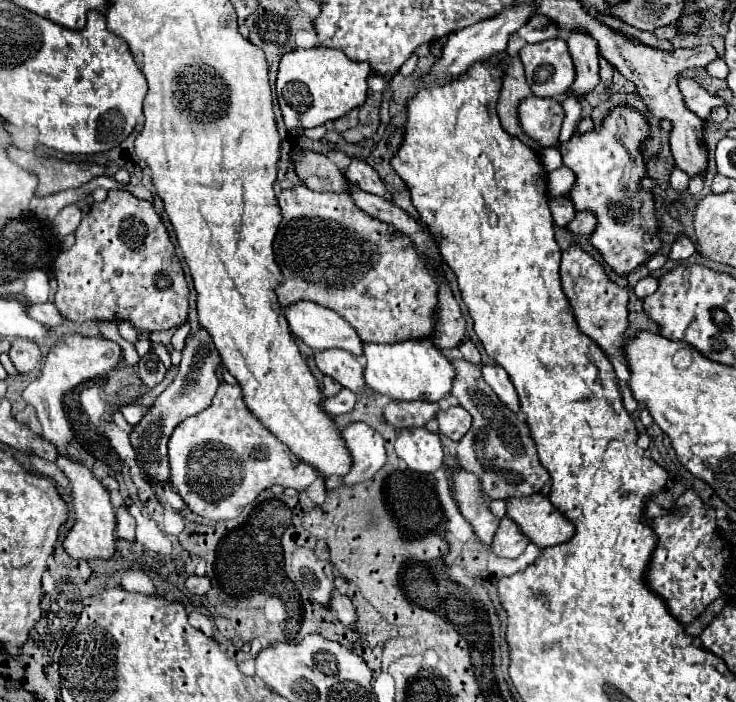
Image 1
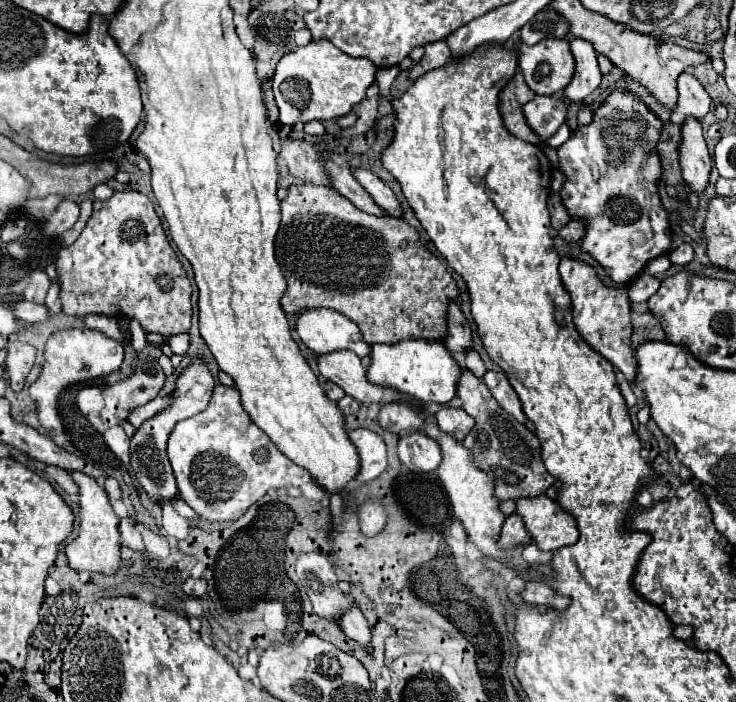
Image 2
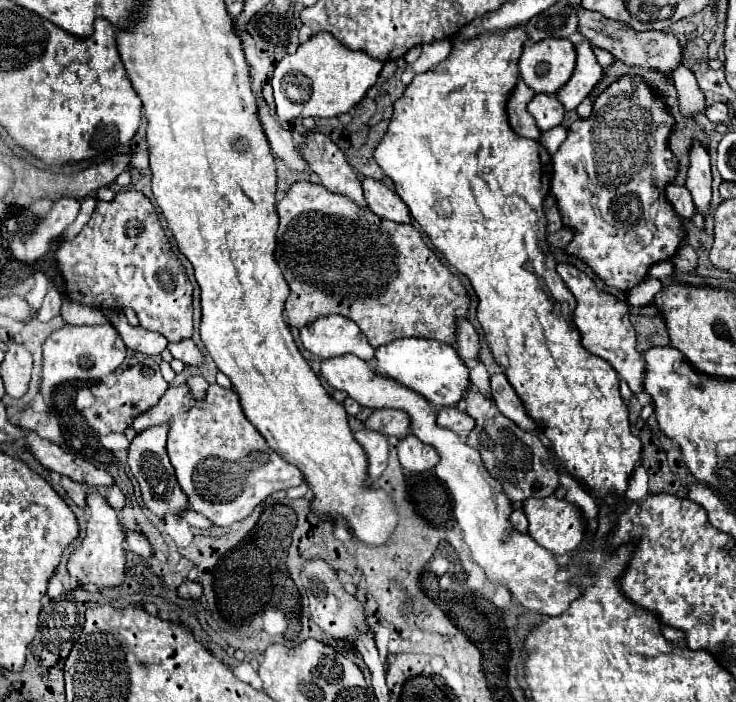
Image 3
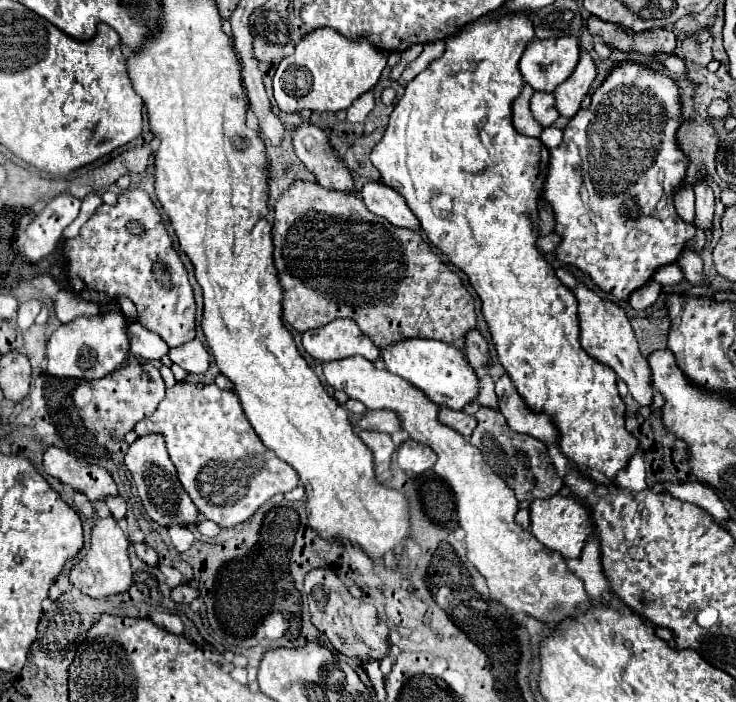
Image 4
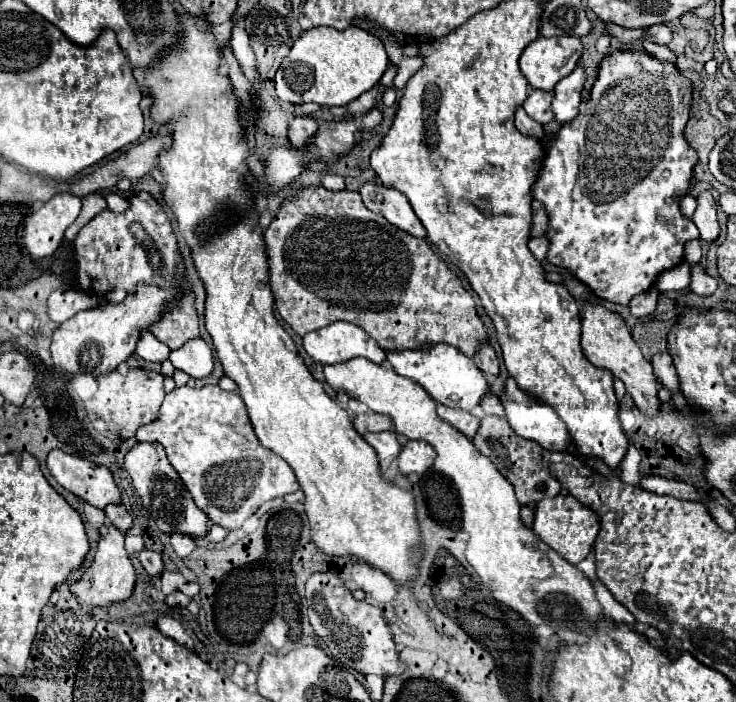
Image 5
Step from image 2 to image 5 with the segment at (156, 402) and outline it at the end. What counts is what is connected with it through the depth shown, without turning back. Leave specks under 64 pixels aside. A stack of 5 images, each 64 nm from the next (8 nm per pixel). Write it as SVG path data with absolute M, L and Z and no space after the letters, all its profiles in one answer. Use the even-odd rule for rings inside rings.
M206 384L200 390L192 388L192 386L174 388L170 394L166 394L158 420L142 426L136 432L136 438L138 438L138 442L158 442L164 446L170 464L180 474L180 478L186 484L186 488L190 490L194 502L208 514L208 518L214 524L218 524L226 530L242 528L242 524L264 502L292 494L300 488L292 468L280 456L276 456L274 452L264 448L260 444L260 440L256 438L242 398L236 392L224 392L220 386Z

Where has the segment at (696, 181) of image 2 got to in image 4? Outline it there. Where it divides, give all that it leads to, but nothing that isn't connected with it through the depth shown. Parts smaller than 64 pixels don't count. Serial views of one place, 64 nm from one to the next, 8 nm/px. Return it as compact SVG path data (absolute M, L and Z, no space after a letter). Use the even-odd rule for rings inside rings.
M700 180L694 186L694 194L696 194L696 218L694 224L698 230L712 230L712 220L714 220L714 194L712 188Z

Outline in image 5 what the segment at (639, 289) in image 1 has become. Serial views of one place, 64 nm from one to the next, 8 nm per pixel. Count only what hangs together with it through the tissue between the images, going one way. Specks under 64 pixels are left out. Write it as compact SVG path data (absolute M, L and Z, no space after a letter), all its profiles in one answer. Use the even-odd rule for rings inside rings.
M650 288L644 294L638 294L632 298L630 302L630 312L634 318L646 318L656 310L656 302L658 302L658 290Z

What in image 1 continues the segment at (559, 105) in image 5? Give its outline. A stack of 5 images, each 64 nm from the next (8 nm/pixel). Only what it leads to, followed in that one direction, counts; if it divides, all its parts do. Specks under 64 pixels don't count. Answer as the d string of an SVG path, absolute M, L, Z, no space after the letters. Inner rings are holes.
M570 32L568 50L570 50L570 56L572 56L574 66L576 66L576 80L570 86L570 92L574 92L574 96L586 96L600 82L598 44L588 34Z

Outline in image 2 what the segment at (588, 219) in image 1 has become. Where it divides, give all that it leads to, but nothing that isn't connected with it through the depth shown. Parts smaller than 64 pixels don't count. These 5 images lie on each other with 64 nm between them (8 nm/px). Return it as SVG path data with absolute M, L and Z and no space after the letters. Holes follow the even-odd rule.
M570 220L564 228L558 230L558 236L564 240L564 242L578 242L582 236L584 236L586 228L580 220Z

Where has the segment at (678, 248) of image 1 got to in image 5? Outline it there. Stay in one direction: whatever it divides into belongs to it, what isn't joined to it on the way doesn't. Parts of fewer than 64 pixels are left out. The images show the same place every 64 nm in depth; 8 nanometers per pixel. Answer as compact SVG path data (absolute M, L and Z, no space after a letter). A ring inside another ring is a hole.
M692 266L692 284L690 290L698 296L712 296L718 288L716 278L708 276L700 266Z

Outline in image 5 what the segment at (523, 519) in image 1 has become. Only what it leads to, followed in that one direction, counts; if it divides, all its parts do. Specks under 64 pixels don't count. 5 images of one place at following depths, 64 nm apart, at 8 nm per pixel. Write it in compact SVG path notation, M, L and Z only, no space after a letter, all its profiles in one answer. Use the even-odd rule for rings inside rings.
M554 496L538 502L532 528L540 536L540 540L546 542L564 560L568 560L570 564L578 564L590 554L600 530L600 520L588 506L578 502L574 496Z

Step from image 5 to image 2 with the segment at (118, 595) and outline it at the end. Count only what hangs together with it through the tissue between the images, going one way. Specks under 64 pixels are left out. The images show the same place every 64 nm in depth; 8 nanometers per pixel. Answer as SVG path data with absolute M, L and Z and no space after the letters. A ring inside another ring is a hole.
M72 472L74 482L80 486L80 534L78 538L66 546L68 566L76 572L100 572L106 576L116 574L120 568L120 532L118 532L118 516L114 514L108 496L102 486L98 486L90 476L82 472Z

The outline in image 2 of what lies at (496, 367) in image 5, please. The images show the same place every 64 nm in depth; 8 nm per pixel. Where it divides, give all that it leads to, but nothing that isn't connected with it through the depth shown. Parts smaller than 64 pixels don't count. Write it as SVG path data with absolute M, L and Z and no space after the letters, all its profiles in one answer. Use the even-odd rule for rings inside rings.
M452 302L448 306L448 336L444 338L444 344L450 352L466 352L472 348L472 328L470 322L464 318L460 306Z

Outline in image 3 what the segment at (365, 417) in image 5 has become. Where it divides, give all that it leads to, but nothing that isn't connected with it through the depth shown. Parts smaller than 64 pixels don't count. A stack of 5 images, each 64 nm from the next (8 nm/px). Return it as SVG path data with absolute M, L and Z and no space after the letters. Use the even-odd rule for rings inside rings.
M374 410L366 420L366 428L378 430L386 436L408 436L410 420L406 416L408 414L402 414L402 410Z

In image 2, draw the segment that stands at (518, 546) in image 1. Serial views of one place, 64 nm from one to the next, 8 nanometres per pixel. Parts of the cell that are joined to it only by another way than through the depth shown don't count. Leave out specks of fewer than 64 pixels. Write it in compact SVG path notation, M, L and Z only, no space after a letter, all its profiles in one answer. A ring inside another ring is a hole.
M510 514L502 526L502 534L498 540L500 548L516 548L518 544L530 542L530 536L526 532L526 526L518 514Z

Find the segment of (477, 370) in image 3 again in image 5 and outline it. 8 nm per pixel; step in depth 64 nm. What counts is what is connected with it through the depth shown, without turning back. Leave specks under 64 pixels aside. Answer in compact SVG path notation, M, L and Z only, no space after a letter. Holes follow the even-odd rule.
M488 396L482 404L480 404L480 408L484 410L484 414L490 414L490 416L498 416L498 418L506 418L506 414L504 414L504 408L502 408L502 404L500 404L500 400L498 400L498 396Z

